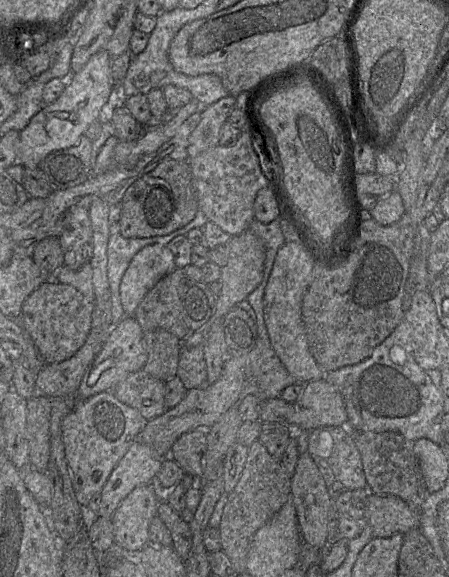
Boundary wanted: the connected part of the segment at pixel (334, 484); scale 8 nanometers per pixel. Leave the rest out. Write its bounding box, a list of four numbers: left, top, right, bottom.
[307,426,367,499]

